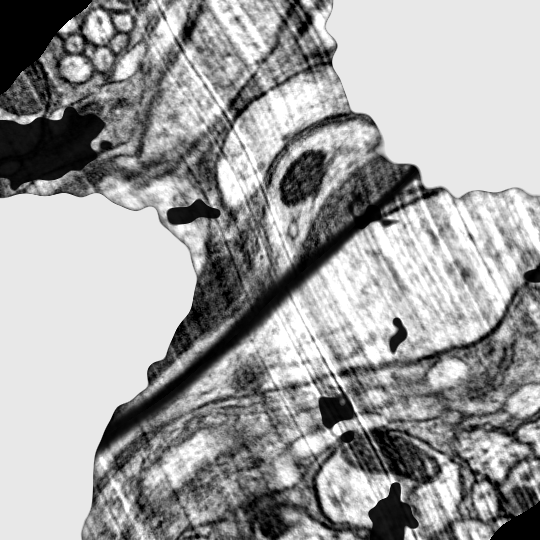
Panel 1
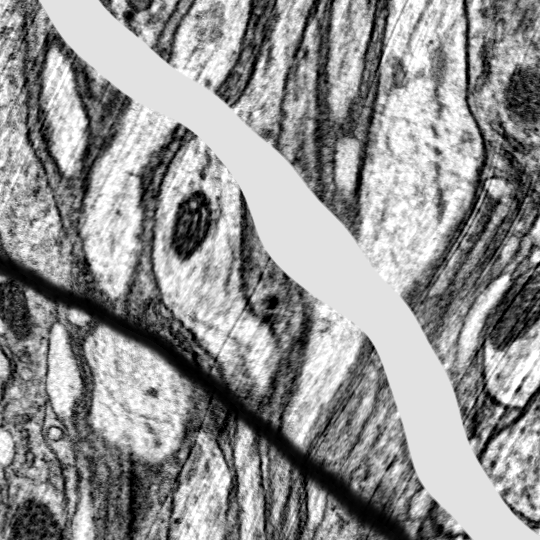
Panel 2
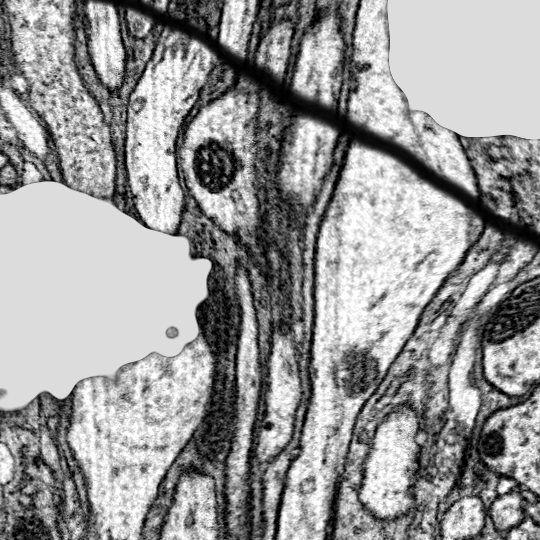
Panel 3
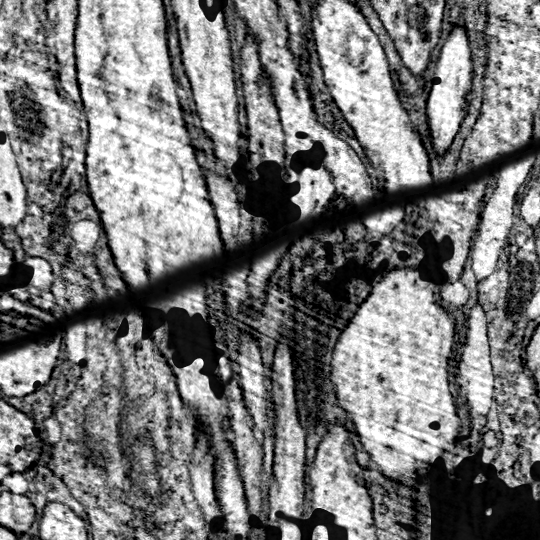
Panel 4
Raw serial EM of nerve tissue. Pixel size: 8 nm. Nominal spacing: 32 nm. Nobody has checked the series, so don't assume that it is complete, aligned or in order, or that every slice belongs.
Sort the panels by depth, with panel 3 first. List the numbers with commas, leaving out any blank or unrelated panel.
3, 1, 4, 2

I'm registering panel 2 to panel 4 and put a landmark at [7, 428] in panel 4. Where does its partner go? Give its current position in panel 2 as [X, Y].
[513, 448]

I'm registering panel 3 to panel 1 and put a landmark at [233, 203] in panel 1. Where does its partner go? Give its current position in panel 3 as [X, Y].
[167, 226]

